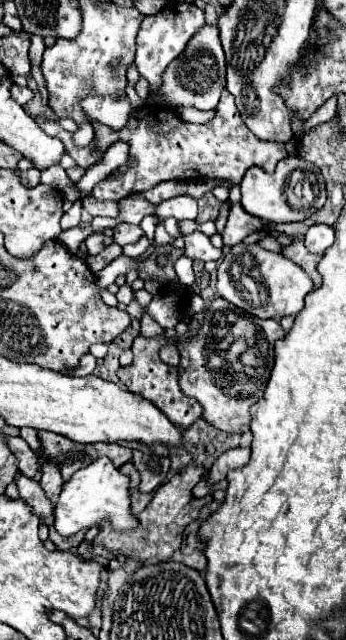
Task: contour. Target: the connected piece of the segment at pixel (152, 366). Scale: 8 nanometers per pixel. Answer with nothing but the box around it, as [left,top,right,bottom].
[117,336,203,428]

